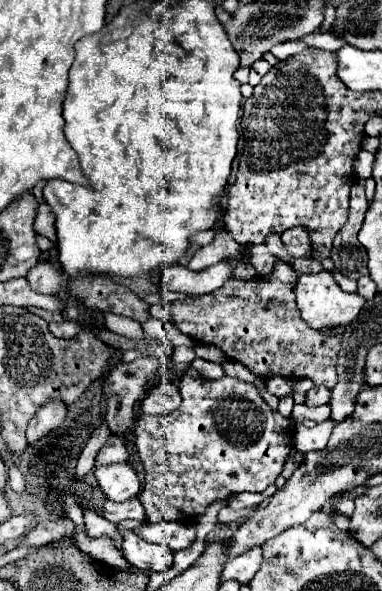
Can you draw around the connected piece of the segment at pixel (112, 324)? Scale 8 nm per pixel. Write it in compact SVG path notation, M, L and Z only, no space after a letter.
M104 314L106 318L106 328L114 334L120 334L120 336L126 336L128 340L142 340L142 328L136 320L130 320L130 318L122 318L118 314Z

